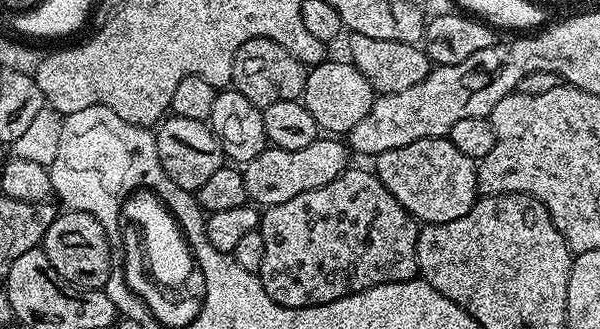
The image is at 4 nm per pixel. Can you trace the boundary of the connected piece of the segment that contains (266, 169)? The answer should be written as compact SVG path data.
M318 139L307 143L300 151L283 151L267 147L255 159L244 162L241 169L241 182L247 191L249 201L258 207L268 207L287 203L287 199L295 199L295 195L303 195L303 191L311 191L315 187L323 187L331 183L350 164L347 145L341 139Z

